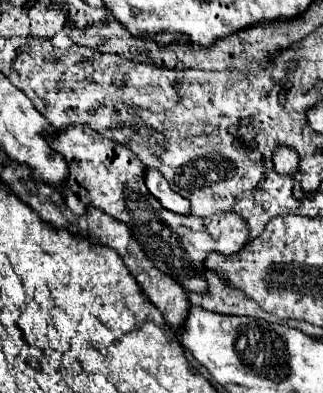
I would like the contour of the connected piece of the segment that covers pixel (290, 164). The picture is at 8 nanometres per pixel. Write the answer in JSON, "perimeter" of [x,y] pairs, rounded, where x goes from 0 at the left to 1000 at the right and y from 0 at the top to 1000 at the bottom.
{"perimeter":[[[870,372],[870,382],[851,382],[845,392],[845,417],[864,443],[907,443],[907,433],[920,433],[920,387]]]}

